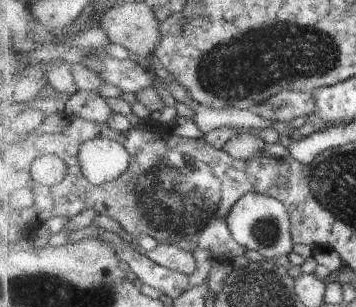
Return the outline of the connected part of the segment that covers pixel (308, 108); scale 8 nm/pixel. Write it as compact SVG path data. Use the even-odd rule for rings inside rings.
M285 90L263 101L259 107L255 108L255 112L265 119L273 120L280 126L285 121L297 119L303 115L312 119L315 107L317 103L315 103L314 92Z

